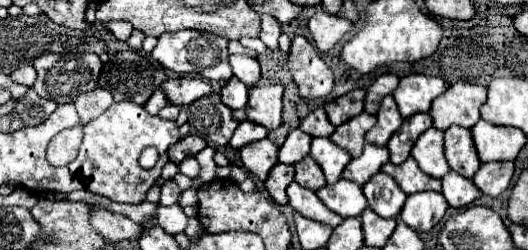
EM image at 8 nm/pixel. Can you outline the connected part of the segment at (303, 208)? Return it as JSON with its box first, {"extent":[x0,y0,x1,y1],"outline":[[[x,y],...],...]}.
{"extent":[288,182,344,226],"outline":[[[292,182],[288,186],[288,198],[290,198],[290,206],[302,214],[304,218],[310,218],[310,220],[318,220],[322,224],[328,224],[328,226],[338,226],[344,218],[336,212],[332,212],[330,208],[326,208],[322,204],[322,200],[316,196],[314,190],[308,190],[304,186],[300,186],[298,182]]]}

